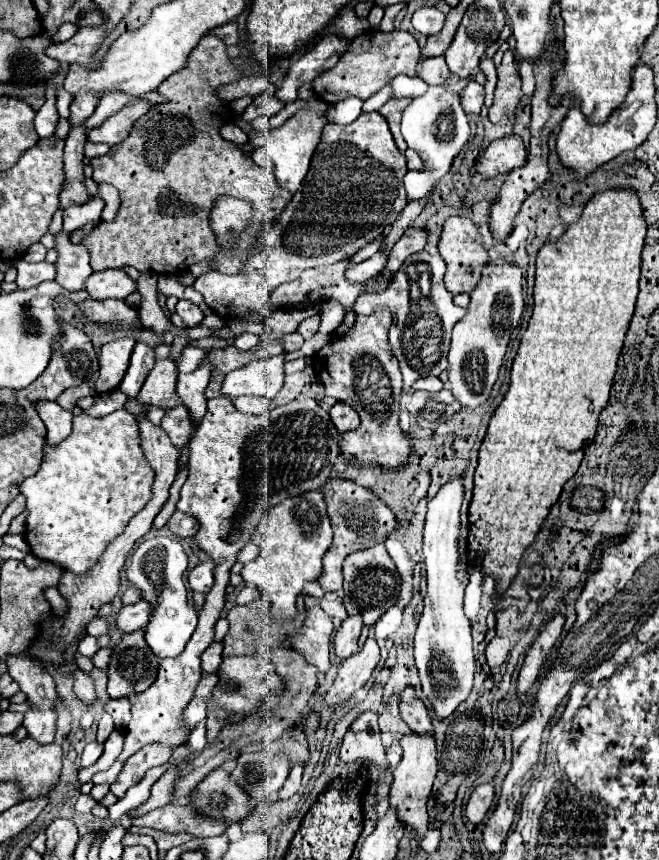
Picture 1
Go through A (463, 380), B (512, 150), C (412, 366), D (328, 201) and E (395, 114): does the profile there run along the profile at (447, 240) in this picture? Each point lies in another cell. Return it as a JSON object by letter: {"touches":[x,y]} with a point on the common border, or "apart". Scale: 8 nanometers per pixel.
{"A":{"touches":[480,275]},"B":"apart","C":{"touches":[444,274]},"D":"apart","E":"apart"}

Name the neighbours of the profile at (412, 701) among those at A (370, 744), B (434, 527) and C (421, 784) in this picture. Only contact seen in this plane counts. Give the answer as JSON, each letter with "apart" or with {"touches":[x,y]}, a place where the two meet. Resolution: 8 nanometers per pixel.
{"A":"apart","B":{"touches":[427,703]},"C":{"touches":[421,734]}}

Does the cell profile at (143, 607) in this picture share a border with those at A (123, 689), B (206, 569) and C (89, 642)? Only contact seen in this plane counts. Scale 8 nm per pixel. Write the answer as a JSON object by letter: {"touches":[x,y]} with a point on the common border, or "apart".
{"A":{"touches":[133,631]},"B":"apart","C":"apart"}

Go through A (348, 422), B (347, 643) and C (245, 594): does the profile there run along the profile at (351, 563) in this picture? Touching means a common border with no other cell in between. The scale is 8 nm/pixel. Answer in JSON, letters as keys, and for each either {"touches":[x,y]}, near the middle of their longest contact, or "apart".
{"A":"apart","B":{"touches":[360,616]},"C":"apart"}

